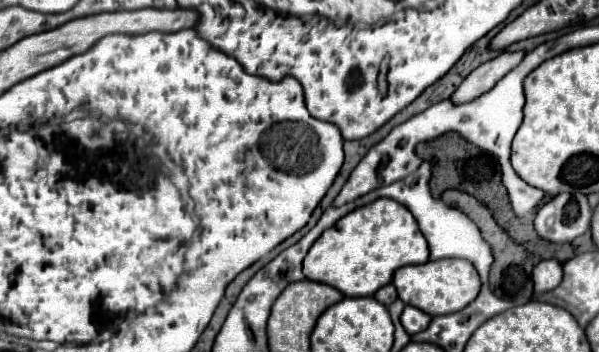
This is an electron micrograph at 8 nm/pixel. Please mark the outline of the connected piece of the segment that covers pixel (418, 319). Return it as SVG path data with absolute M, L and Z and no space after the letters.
M404 307L402 315L400 315L400 321L402 321L402 325L404 325L404 329L406 329L408 335L424 331L428 327L430 319L432 317L428 313L424 313L424 311L416 309L416 307Z

